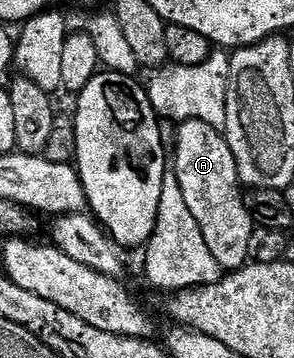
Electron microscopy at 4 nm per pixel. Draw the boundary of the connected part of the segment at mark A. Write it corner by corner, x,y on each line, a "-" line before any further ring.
189,120
180,123
173,141
173,171
187,208
192,213
193,220
199,224
205,244
217,264
225,272
239,270
246,265
255,220
251,216
250,207
247,208
241,198
236,160
226,135
204,121

